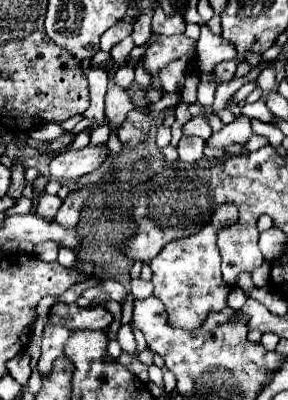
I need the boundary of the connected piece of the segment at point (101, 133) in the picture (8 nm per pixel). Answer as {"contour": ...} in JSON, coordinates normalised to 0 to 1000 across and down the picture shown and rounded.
{"contour":[[[424,310],[399,323],[389,323],[372,313],[358,313],[330,320],[326,325],[319,325],[316,345],[313,345],[316,350],[309,360],[323,360],[323,365],[330,365],[344,358],[347,360],[368,358],[382,333],[396,330],[399,335],[406,335],[406,328],[413,325],[413,320],[420,320],[420,315]]]}

